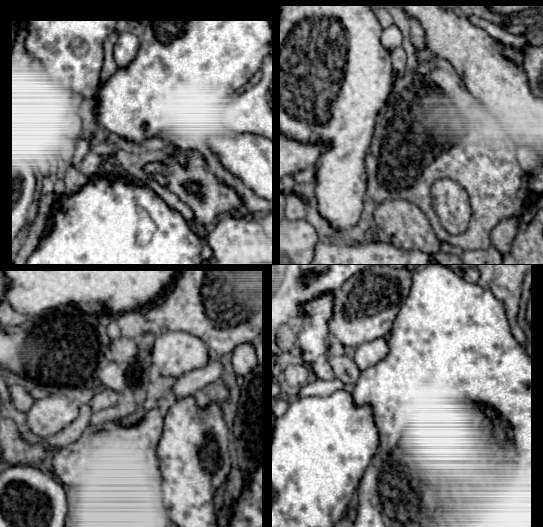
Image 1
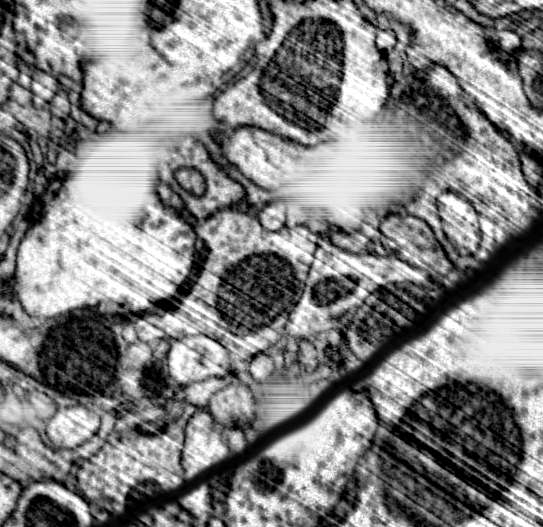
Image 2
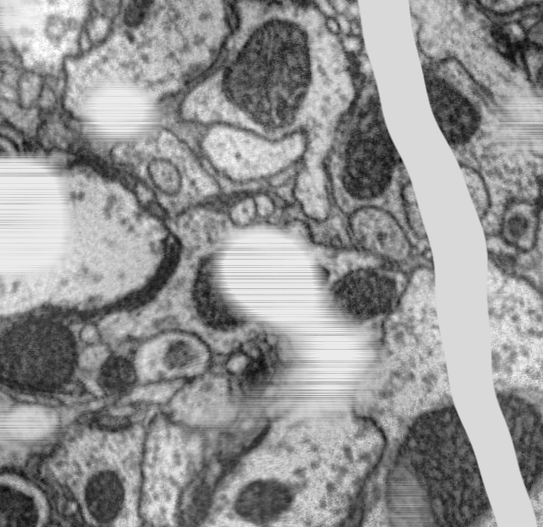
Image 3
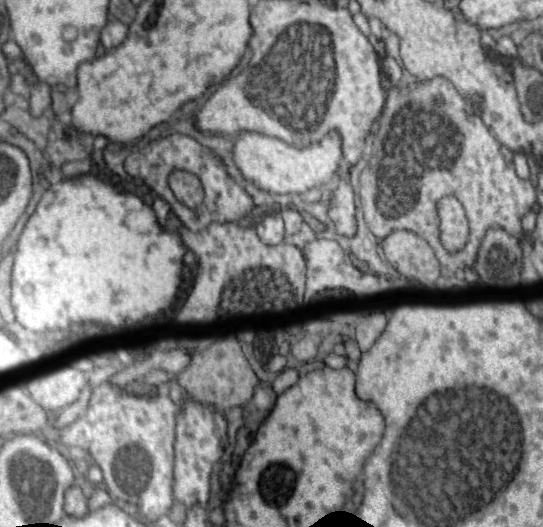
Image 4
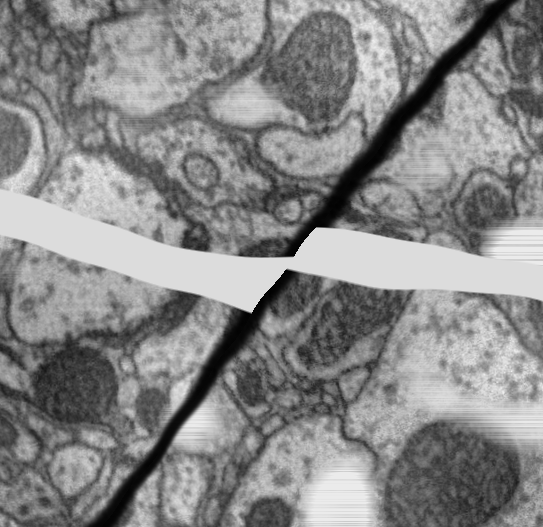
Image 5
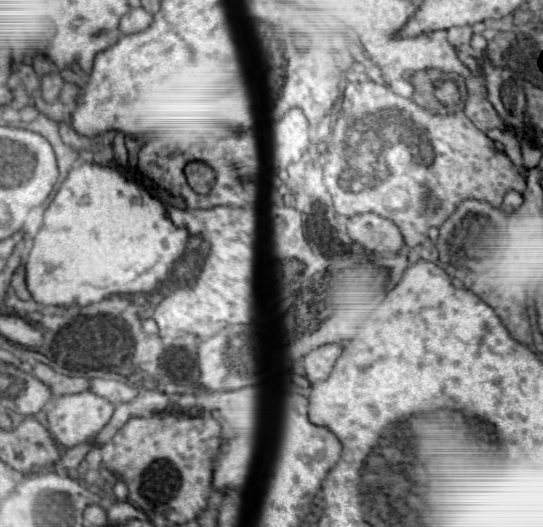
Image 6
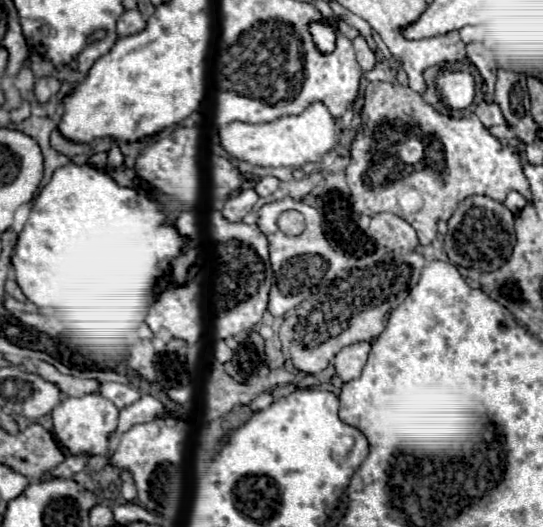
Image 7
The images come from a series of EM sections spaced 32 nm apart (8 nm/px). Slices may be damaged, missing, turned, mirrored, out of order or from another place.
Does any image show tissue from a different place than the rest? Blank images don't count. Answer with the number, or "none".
none

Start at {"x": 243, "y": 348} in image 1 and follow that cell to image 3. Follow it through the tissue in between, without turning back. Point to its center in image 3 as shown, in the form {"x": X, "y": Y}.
{"x": 239, "y": 362}

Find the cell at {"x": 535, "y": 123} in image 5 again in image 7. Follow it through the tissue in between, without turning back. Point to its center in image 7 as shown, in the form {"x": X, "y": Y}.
{"x": 536, "y": 152}

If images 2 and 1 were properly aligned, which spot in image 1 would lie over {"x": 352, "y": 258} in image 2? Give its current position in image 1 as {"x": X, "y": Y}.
{"x": 350, "y": 249}

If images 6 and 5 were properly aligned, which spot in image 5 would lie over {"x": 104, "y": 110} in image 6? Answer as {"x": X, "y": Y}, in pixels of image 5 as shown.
{"x": 98, "y": 87}

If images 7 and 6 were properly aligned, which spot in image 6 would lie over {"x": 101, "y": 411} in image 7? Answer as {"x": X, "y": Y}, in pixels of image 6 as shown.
{"x": 96, "y": 408}

